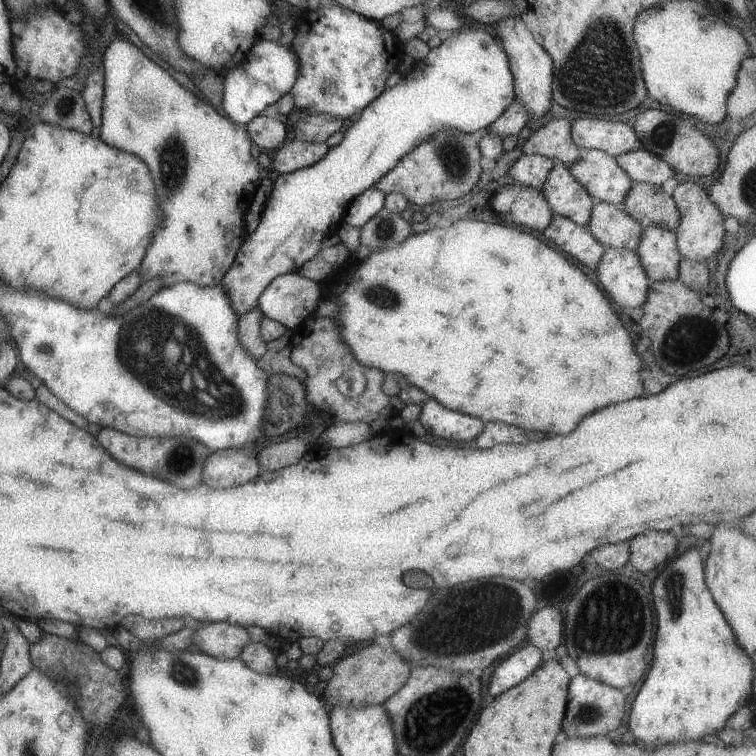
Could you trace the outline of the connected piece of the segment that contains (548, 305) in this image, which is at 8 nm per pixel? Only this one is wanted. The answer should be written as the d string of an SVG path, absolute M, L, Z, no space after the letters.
M457 219L448 227L430 227L425 232L411 233L398 246L363 252L351 264L347 262L336 267L336 270L327 276L327 288L330 300L335 302L338 308L337 315L331 320L338 327L340 339L348 346L360 365L383 371L391 376L393 374L403 376L411 386L417 386L419 390L423 390L427 396L435 398L441 406L449 410L471 414L485 422L499 420L521 430L541 430L553 436L571 432L577 426L577 422L593 410L645 394L639 380L639 358L633 352L629 334L621 326L619 318L613 314L605 294L591 281L579 268L567 262L563 254L551 250L529 233L483 221Z

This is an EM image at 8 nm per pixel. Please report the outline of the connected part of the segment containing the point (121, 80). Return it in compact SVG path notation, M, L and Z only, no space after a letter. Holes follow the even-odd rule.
M109 42L107 50L103 52L102 64L104 93L98 137L107 146L139 156L151 172L157 198L167 200L159 204L159 212L163 214L161 224L157 226L155 236L135 270L140 282L158 279L162 281L159 290L179 281L195 283L200 287L219 285L221 277L233 262L238 246L247 235L243 214L260 181L259 165L249 153L251 142L246 126L221 117L210 104L205 104L193 92L177 84L169 72L149 60L131 42ZM129 96L143 96L141 100L151 104L155 114L133 112Z

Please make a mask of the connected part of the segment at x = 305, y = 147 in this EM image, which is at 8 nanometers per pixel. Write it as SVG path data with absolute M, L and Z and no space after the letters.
M297 139L283 142L281 148L275 150L271 167L278 174L290 173L294 170L314 165L324 157L328 146L323 143L303 142Z

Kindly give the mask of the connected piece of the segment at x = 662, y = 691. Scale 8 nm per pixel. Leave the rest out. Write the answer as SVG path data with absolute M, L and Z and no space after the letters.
M689 547L659 572L651 587L657 612L657 630L653 642L653 662L647 678L639 682L639 692L629 708L629 732L645 746L663 746L671 742L701 741L704 734L714 733L725 720L743 706L751 692L753 666L751 658L737 644L733 631L715 604L704 583L704 561L696 547Z

